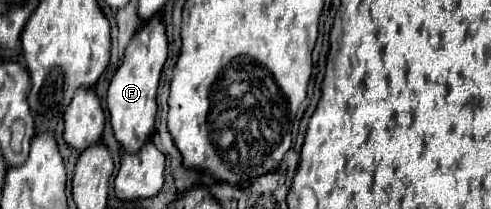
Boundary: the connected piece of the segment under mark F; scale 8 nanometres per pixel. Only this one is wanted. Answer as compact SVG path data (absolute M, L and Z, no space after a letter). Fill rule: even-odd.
M157 16L149 22L145 22L133 40L129 42L123 64L115 72L109 92L107 92L107 104L111 112L111 124L117 142L127 150L127 152L139 152L141 146L149 140L151 128L155 124L157 116L157 86L161 78L161 68L167 60L167 36L165 36L165 24Z

